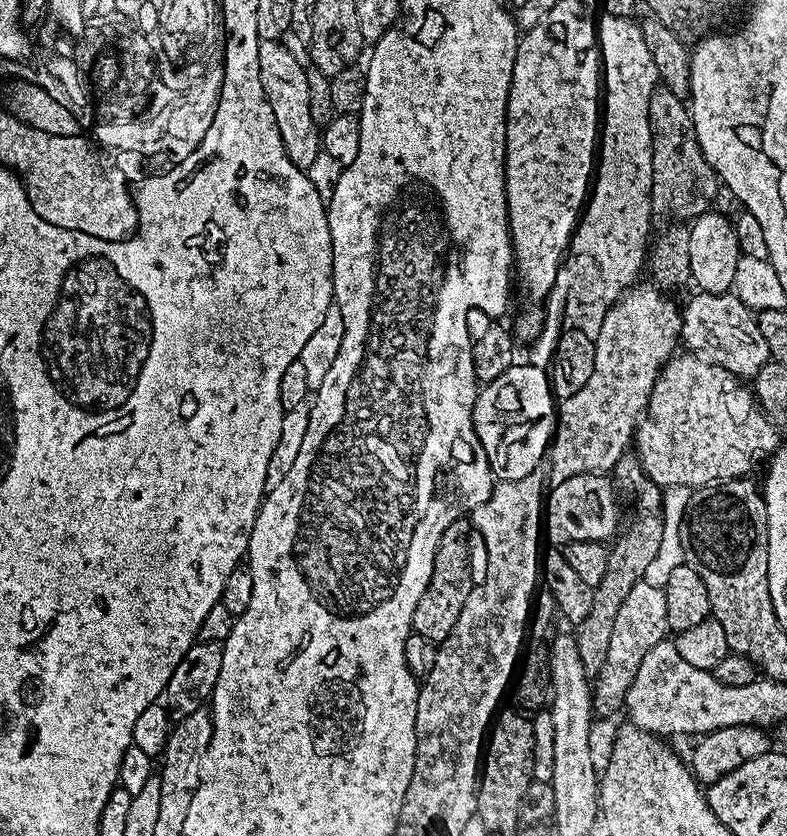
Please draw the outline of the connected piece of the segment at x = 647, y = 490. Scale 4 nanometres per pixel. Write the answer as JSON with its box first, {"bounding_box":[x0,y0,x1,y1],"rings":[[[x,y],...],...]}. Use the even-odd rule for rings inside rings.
{"bounding_box":[578,478,664,670],"rings":[[[641,478],[633,486],[632,492],[636,495],[636,509],[632,512],[632,521],[623,529],[622,535],[611,545],[608,558],[608,573],[606,578],[595,589],[596,604],[589,616],[579,625],[578,641],[582,657],[587,667],[592,670],[599,669],[608,655],[608,640],[615,626],[615,615],[619,607],[630,595],[630,590],[638,583],[644,582],[644,575],[649,569],[650,562],[658,555],[658,548],[662,543],[664,521],[664,496],[661,485],[652,480]],[[624,534],[624,537],[622,537]],[[617,543],[617,544],[616,544]],[[616,544],[616,545],[615,545]]]}

